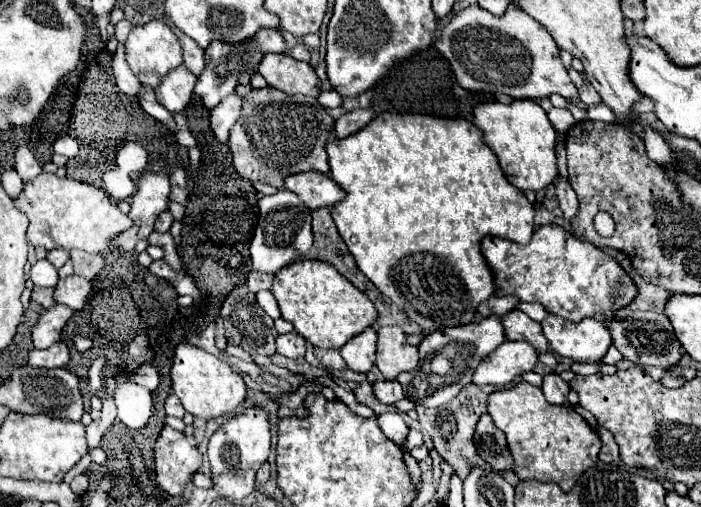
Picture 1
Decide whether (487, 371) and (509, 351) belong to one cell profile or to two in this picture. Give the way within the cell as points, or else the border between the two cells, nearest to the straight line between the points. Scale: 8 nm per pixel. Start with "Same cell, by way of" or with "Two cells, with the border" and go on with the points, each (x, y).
Same cell, by way of (503, 367)

